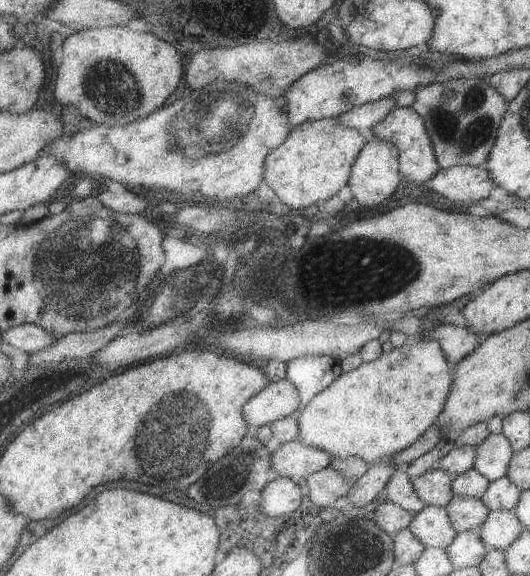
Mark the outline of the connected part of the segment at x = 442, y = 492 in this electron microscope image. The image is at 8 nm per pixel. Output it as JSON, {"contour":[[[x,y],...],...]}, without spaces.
{"contour":[[[434,467],[411,478],[411,483],[416,495],[425,505],[444,507],[454,497],[450,487],[453,478],[446,471]]]}

